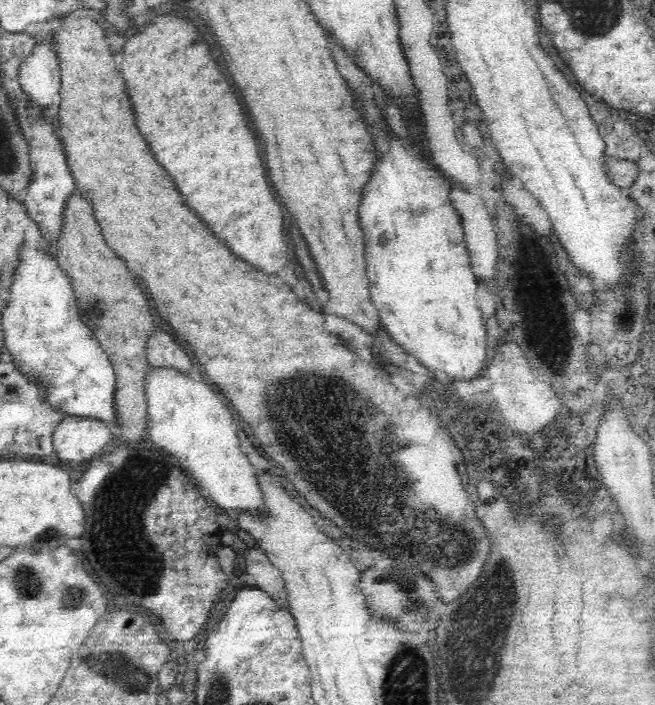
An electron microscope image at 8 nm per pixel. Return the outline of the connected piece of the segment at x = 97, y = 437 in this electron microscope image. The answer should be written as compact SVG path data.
M66 415L55 428L52 439L59 463L74 466L106 451L110 429L100 419Z

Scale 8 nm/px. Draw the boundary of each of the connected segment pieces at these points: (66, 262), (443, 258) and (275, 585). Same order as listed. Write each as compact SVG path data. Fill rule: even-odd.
M78 190L70 193L66 197L62 216L60 232L55 240L56 260L71 278L73 294L80 308L80 321L92 330L115 372L116 409L120 417L116 423L120 434L123 434L117 440L140 444L144 438L141 434L148 424L143 376L149 362L145 348L149 334L154 329L148 300L134 274L128 272L126 262L106 246L94 216L92 200L88 196L80 194Z
M382 114L382 120L376 122L376 134L372 132L371 140L374 144L374 166L370 172L370 178L362 190L360 196L360 208L358 208L358 222L360 222L360 230L364 234L364 262L366 262L366 274L369 280L369 290L371 291L371 301L377 310L379 316L379 324L391 338L391 340L404 348L405 352L413 355L418 362L426 366L428 370L444 371L450 380L462 380L469 382L480 374L480 370L486 366L486 329L481 310L477 305L475 299L475 292L477 287L476 275L472 272L472 263L468 249L466 246L466 239L462 219L459 215L459 210L452 205L451 199L451 180L431 161L429 151L423 146L423 140L409 134L407 136L400 136L394 132L394 128L388 123L388 118ZM378 136L386 136L384 144L386 144L386 152L382 152L382 146L378 140Z
M248 548L238 556L246 560L246 570L250 576L254 576L254 586L268 592L280 605L288 608L287 591L281 572L268 556L260 548Z

